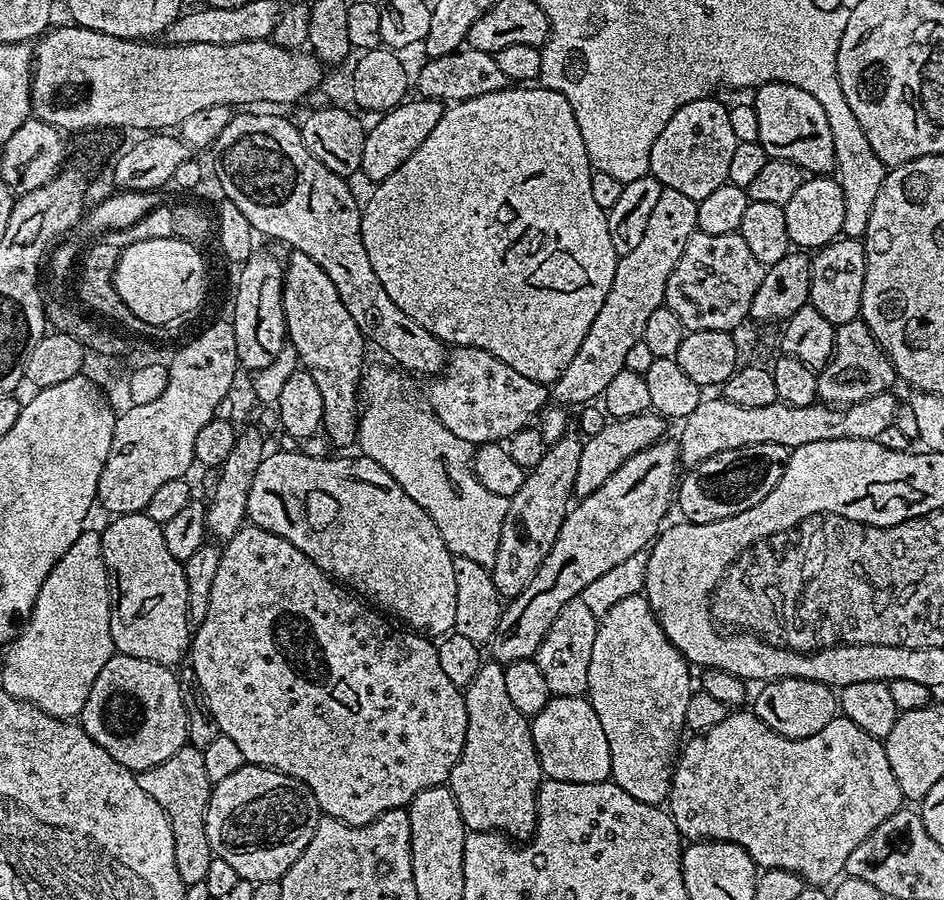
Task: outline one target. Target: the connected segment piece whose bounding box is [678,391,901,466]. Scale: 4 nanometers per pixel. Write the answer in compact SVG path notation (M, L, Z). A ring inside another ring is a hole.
M895 391L883 392L857 404L833 406L817 402L810 406L790 406L779 402L770 406L734 406L734 402L717 398L701 399L700 404L679 425L680 463L695 466L714 458L714 454L751 444L777 444L794 449L810 442L827 440L879 440L882 430L895 422L901 401Z

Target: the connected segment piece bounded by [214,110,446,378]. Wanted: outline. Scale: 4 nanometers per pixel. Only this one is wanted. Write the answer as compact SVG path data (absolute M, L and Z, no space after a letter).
M240 110L232 115L230 122L226 128L222 130L222 134L218 134L214 151L216 151L216 180L220 183L223 199L234 202L234 206L238 206L238 210L242 210L246 222L250 222L253 233L269 236L272 240L281 240L284 244L289 244L288 248L293 252L301 252L307 257L312 258L330 276L331 282L337 294L342 298L343 305L350 312L358 324L358 329L364 335L365 341L369 345L372 344L376 348L381 348L386 355L389 356L391 363L397 369L403 370L405 373L413 374L417 372L423 378L431 378L444 370L446 363L446 345L443 340L439 340L434 334L430 334L426 330L426 326L418 326L418 322L414 322L414 318L410 318L410 314L402 314L402 310L398 310L398 306L394 306L390 294L386 294L386 290L382 286L382 282L378 282L378 274L374 274L374 266L370 266L370 258L366 255L366 246L362 242L362 226L360 225L360 213L362 211L361 201L356 201L356 196L352 193L352 188L345 177L334 174L334 170L326 170L326 166L322 166L322 162L318 162L318 158L314 158L314 154L310 154L310 150L306 146L306 142L302 138L299 127L294 123L291 124L284 116L275 116L272 110Z

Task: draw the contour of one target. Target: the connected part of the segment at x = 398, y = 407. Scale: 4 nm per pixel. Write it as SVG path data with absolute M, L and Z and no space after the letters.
M376 364L372 369L369 367L363 373L363 379L359 386L359 403L362 407L359 409L359 424L356 432L358 447L360 446L359 451L363 455L370 457L374 462L378 462L378 466L382 466L382 470L386 470L386 474L390 474L390 478L394 478L394 482L398 482L398 486L402 486L402 490L406 490L406 494L410 494L410 498L414 498L414 502L418 502L418 506L422 506L422 510L426 510L426 514L430 514L434 526L438 526L438 530L442 534L442 542L452 552L453 557L461 556L473 562L491 566L498 550L498 538L502 530L502 522L506 518L509 497L490 494L490 490L486 490L486 486L482 486L482 482L478 482L478 478L472 469L472 461L474 459L473 445L462 442L462 438L456 437L455 434L450 434L450 430L446 430L446 426L442 426L442 422L432 413L431 408L422 403L421 397L419 400L412 393L412 388L408 385L409 377L403 371L397 370L392 366L387 367L383 368L382 365Z

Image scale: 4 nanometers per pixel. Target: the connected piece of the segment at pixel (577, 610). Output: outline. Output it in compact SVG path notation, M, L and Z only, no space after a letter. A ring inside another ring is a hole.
M583 595L570 598L570 602L566 602L566 606L558 610L554 626L550 626L546 638L542 638L542 646L538 646L534 657L553 696L584 696L588 690L591 651L594 650L595 635L600 622L584 599Z

